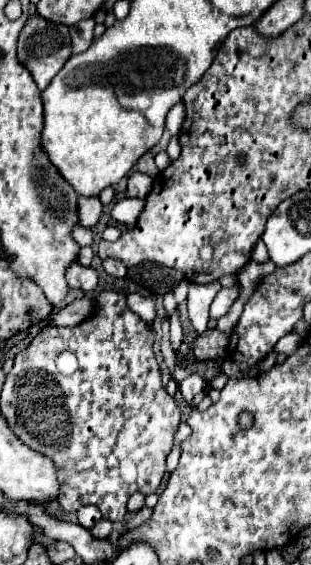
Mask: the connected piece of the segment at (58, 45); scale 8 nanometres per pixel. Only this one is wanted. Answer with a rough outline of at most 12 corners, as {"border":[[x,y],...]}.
{"border":[[26,20],[18,58],[40,90],[72,56],[68,28]]}

